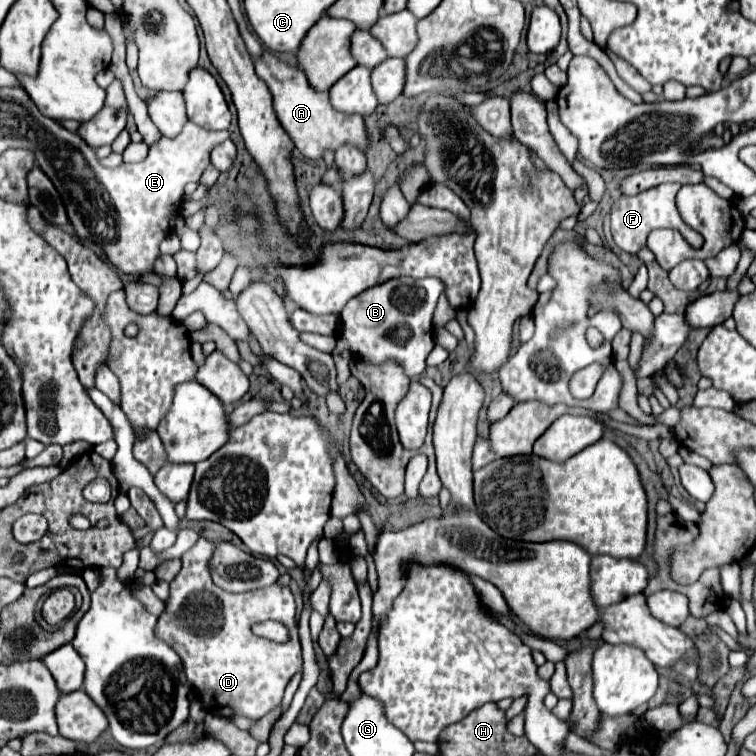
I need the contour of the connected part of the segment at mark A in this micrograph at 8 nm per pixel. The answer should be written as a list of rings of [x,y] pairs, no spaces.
[[[265,51],[261,59],[255,59],[255,71],[259,73],[259,77],[263,77],[269,91],[273,93],[273,109],[277,113],[277,119],[303,157],[321,159],[325,151],[335,153],[343,145],[355,145],[357,149],[365,151],[367,127],[363,117],[337,113],[329,103],[329,93],[311,89],[305,73],[301,73],[297,67],[287,67],[275,55]]]

